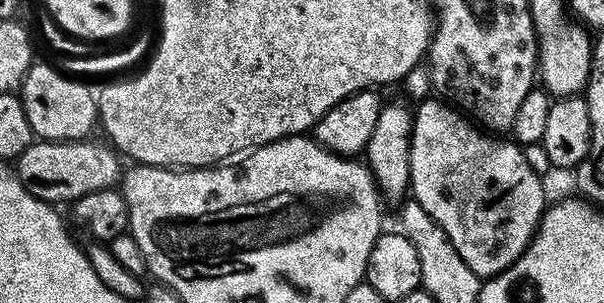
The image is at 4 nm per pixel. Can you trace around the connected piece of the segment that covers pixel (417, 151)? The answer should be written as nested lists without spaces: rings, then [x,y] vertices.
[[[424,99],[413,111],[410,194],[414,202],[419,203],[441,229],[445,229],[457,253],[461,253],[461,261],[465,261],[473,273],[481,277],[500,275],[523,255],[539,229],[543,212],[549,206],[549,198],[543,192],[544,180],[526,161],[520,144],[480,129],[466,114],[446,102],[438,103],[437,99]]]

